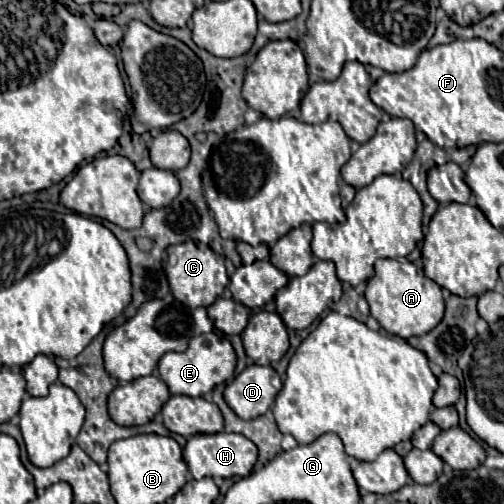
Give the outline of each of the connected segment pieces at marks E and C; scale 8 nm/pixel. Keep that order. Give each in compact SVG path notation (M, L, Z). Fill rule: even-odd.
M212 331L196 335L184 353L166 353L158 363L158 373L166 381L172 395L202 397L208 395L218 383L232 379L234 367L236 367L236 353L230 341L222 333Z
M186 241L186 243L169 247L164 271L168 275L172 295L190 309L212 305L222 295L224 287L228 285L225 258L216 254L210 247L194 243L194 241Z

